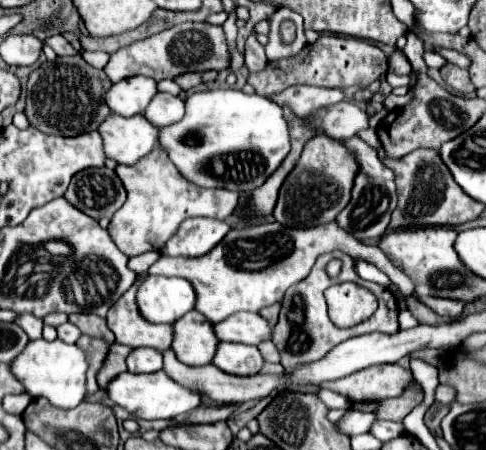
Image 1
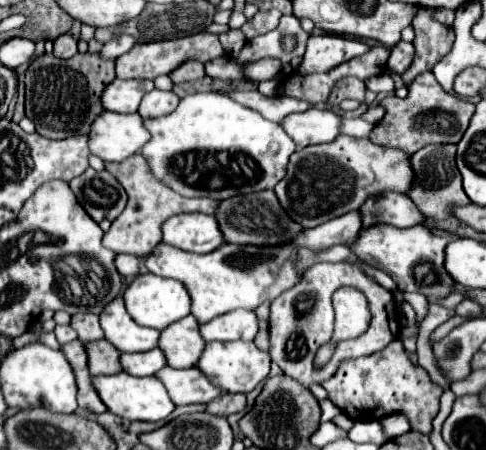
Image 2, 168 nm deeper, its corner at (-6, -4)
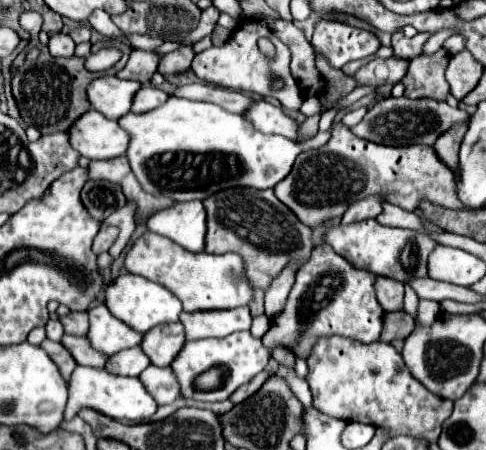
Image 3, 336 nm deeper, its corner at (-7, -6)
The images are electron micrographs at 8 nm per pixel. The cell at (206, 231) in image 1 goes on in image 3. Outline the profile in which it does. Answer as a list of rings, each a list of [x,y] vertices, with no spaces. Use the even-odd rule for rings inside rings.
[[[178,202],[172,210],[156,212],[146,222],[146,226],[150,232],[170,238],[172,242],[180,244],[188,252],[202,252],[204,250],[204,244],[206,244],[206,210],[204,210],[202,202]]]

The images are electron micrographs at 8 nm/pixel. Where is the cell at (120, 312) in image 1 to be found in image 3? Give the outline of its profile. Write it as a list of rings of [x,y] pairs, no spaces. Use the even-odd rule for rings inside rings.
[[[106,304],[94,306],[88,310],[90,316],[90,330],[88,340],[92,346],[108,356],[140,346],[144,334],[136,332],[134,328],[128,328],[124,322],[120,322],[116,316],[110,314]]]

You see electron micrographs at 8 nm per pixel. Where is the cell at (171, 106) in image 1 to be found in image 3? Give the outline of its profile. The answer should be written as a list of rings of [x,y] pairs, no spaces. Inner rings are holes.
[[[142,86],[138,92],[136,92],[136,102],[132,102],[132,112],[134,114],[144,114],[144,112],[150,112],[158,106],[162,106],[170,96],[156,88],[156,86]]]

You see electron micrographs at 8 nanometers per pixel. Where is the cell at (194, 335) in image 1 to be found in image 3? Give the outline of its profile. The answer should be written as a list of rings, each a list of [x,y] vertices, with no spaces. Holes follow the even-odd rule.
[[[172,322],[172,324],[156,326],[156,330],[150,330],[148,334],[144,334],[142,348],[146,350],[152,364],[166,368],[174,362],[176,354],[180,354],[184,344],[186,344],[184,326],[180,322],[176,324]]]

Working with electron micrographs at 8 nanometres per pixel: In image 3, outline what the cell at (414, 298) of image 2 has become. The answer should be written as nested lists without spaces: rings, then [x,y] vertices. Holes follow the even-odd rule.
[[[420,300],[418,312],[414,316],[416,324],[418,326],[432,326],[434,320],[436,320],[436,316],[438,316],[438,310],[440,310],[440,304],[430,302],[430,300]]]

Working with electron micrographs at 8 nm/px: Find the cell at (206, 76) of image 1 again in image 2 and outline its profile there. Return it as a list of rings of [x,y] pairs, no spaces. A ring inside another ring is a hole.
[[[183,62],[175,72],[169,74],[169,78],[179,84],[179,82],[189,82],[189,80],[197,80],[197,78],[205,78],[205,70],[203,64],[199,62]]]

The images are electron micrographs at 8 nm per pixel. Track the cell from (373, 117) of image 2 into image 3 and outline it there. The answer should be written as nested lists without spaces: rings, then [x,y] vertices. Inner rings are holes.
[[[361,107],[361,108],[353,110],[353,111],[349,111],[345,114],[345,116],[341,120],[341,122],[345,126],[351,128],[362,121],[362,119],[366,115],[367,111],[368,110],[364,107]]]

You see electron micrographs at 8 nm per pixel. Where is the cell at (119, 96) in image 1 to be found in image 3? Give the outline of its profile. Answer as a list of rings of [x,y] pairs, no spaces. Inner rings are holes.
[[[102,76],[90,82],[88,100],[92,102],[92,108],[106,118],[120,120],[130,112],[134,94],[136,90],[140,90],[140,86],[140,82],[120,80],[116,76]]]

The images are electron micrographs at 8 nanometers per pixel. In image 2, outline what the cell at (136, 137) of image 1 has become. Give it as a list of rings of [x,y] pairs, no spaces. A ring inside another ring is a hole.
[[[103,110],[89,132],[89,152],[105,162],[121,162],[137,154],[149,140],[139,114],[115,114]]]

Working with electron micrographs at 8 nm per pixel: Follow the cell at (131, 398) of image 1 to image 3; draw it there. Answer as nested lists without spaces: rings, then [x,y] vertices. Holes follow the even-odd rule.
[[[78,366],[72,374],[72,380],[68,384],[68,404],[64,418],[70,420],[76,416],[80,408],[94,408],[104,416],[110,416],[114,420],[130,420],[130,422],[146,422],[150,420],[156,410],[158,402],[148,394],[140,378],[126,378],[126,376],[116,376],[110,374],[104,368],[88,368],[88,366]]]

